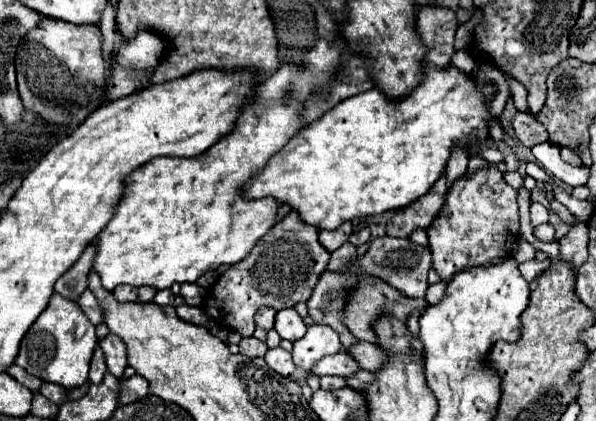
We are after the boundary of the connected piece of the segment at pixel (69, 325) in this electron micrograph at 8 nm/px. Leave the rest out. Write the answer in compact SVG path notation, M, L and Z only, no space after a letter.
M54 293L46 311L42 311L42 315L32 323L30 331L26 331L22 337L16 365L42 381L62 385L64 389L74 389L88 381L88 365L96 345L98 337L94 333L94 325L86 319L78 303Z

